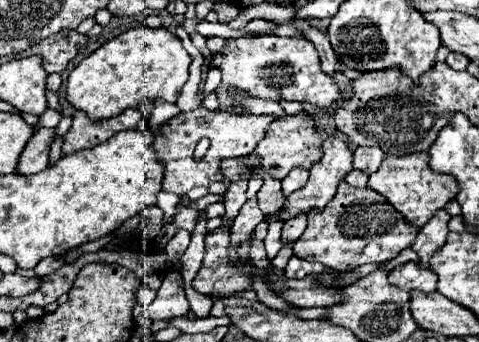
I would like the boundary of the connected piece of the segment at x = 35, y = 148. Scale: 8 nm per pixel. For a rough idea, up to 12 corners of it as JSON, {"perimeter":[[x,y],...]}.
{"perimeter":[[37,129],[21,153],[17,173],[33,175],[49,165],[55,129]]}

